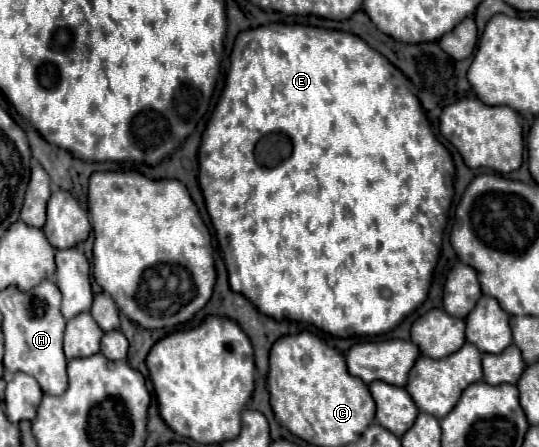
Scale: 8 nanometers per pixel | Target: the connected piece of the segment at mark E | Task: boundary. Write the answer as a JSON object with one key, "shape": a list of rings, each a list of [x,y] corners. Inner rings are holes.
{"shape":[[[265,24],[237,36],[225,90],[203,132],[199,148],[199,186],[207,202],[217,242],[227,240],[221,250],[229,260],[233,258],[235,264],[235,268],[229,268],[231,288],[249,298],[257,310],[269,318],[279,322],[309,322],[339,338],[377,336],[399,326],[403,318],[427,298],[433,268],[441,250],[447,212],[453,200],[455,164],[449,150],[435,138],[435,134],[431,138],[431,126],[419,98],[403,82],[399,84],[393,74],[399,74],[399,70],[385,56],[349,32],[331,32],[303,24]]]}

